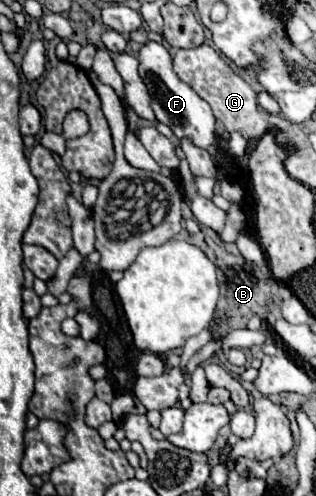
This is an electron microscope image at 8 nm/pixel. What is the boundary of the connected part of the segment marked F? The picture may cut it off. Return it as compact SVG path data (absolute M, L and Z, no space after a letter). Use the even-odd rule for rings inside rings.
M148 40L138 50L136 58L140 62L140 66L138 66L140 78L144 78L144 84L150 90L152 110L156 114L156 120L170 126L178 138L188 136L196 146L206 148L214 156L218 152L218 144L216 144L216 136L214 136L214 114L212 114L210 106L188 84L178 80L178 76L172 70L172 58L170 58L168 50L162 44Z

